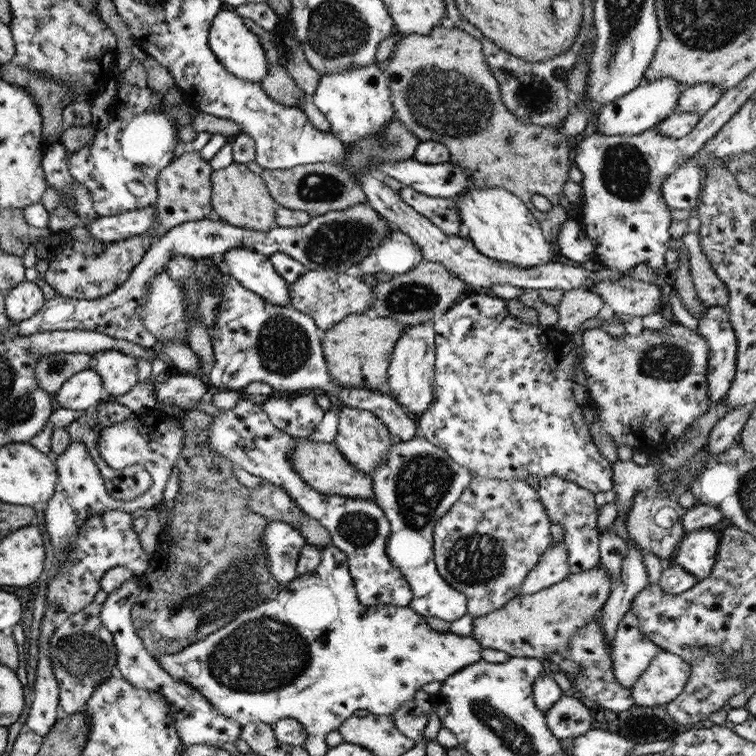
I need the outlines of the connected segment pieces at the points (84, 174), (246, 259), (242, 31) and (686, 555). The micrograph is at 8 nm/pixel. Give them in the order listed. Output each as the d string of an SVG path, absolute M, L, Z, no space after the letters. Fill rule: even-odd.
M122 67L120 75L115 79L118 86L115 93L113 93L113 97L111 97L109 123L103 129L96 129L95 138L89 141L89 145L77 149L67 158L68 173L81 186L87 188L87 192L91 196L91 204L93 204L92 210L97 217L119 215L126 211L145 208L145 206L154 206L158 196L155 188L157 175L174 158L173 149L178 140L177 131L180 131L180 128L175 125L173 120L169 120L159 109L163 102L159 93L149 89L147 86L138 88L132 83L127 84L121 78L121 74ZM129 182L139 182L145 192L141 196L134 196L127 190Z
M244 247L222 255L224 270L249 293L273 306L289 306L288 284L280 278L267 257Z
M221 10L211 21L208 28L207 44L213 51L215 58L235 78L245 82L261 82L263 74L267 74L267 63L265 63L265 51L259 39L253 32L243 24L242 19L231 10Z
M719 527L684 532L671 558L672 564L681 566L697 577L697 580L703 579L713 568L717 542L719 542Z

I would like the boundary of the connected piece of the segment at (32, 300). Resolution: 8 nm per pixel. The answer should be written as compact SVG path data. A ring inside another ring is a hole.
M19 282L4 296L5 315L11 322L25 320L36 313L46 300L34 282Z

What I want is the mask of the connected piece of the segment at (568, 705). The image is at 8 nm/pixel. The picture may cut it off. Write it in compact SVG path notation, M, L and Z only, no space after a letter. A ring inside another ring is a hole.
M561 696L544 713L546 728L555 739L572 738L590 730L588 708L579 699Z

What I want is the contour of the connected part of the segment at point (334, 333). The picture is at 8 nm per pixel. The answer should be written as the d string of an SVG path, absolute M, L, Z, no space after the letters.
M368 313L345 316L320 336L327 373L345 388L385 391L386 370L393 353L394 342L403 334L406 326L389 317L377 317Z

